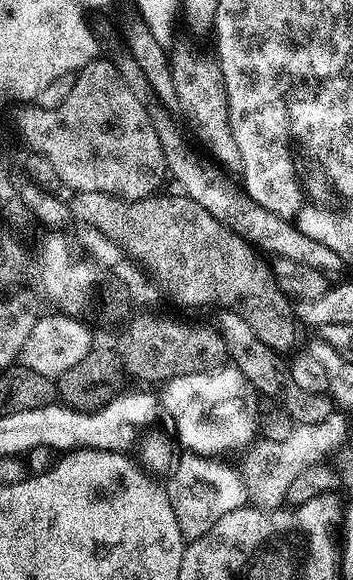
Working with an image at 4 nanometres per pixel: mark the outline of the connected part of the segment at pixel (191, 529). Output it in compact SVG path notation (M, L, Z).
M189 453L181 460L176 460L172 468L167 490L171 509L175 509L175 517L179 521L179 529L186 540L192 541L203 537L223 513L231 513L235 509L246 506L247 496L245 486L241 480L240 474L233 471L222 460L217 457L206 457L201 453Z

